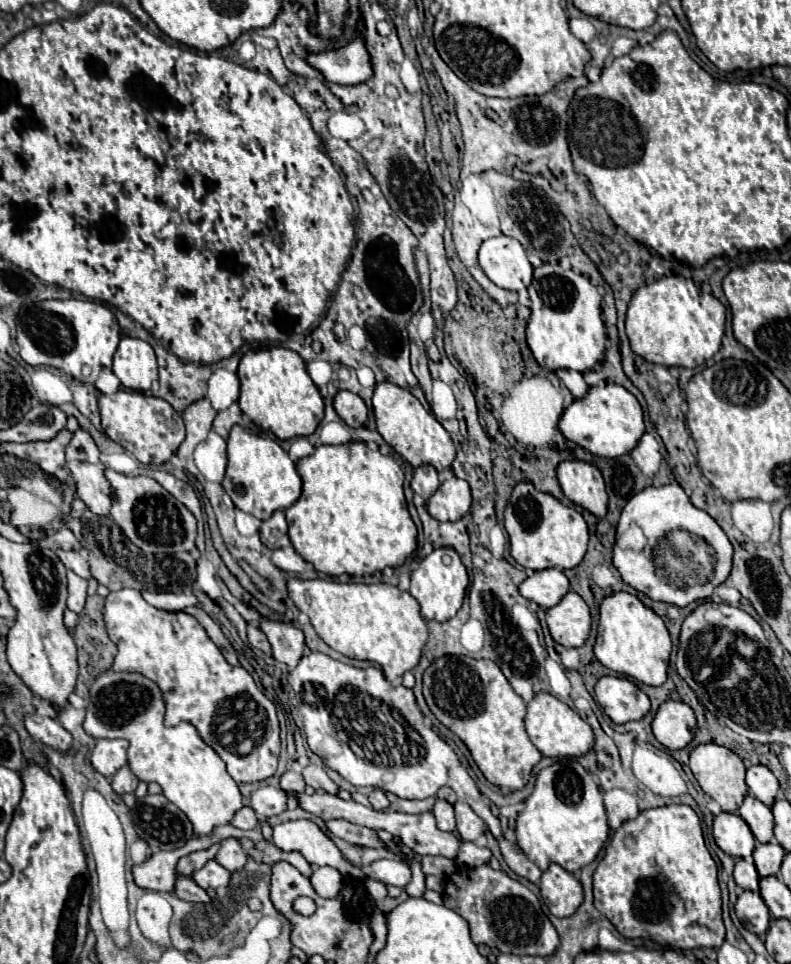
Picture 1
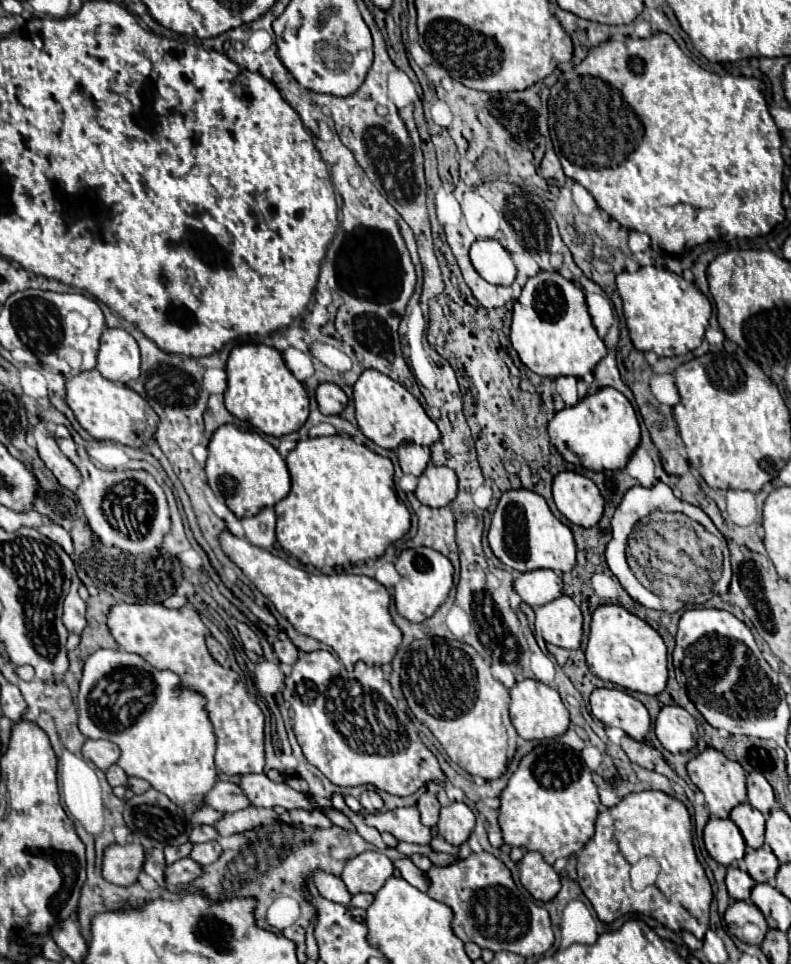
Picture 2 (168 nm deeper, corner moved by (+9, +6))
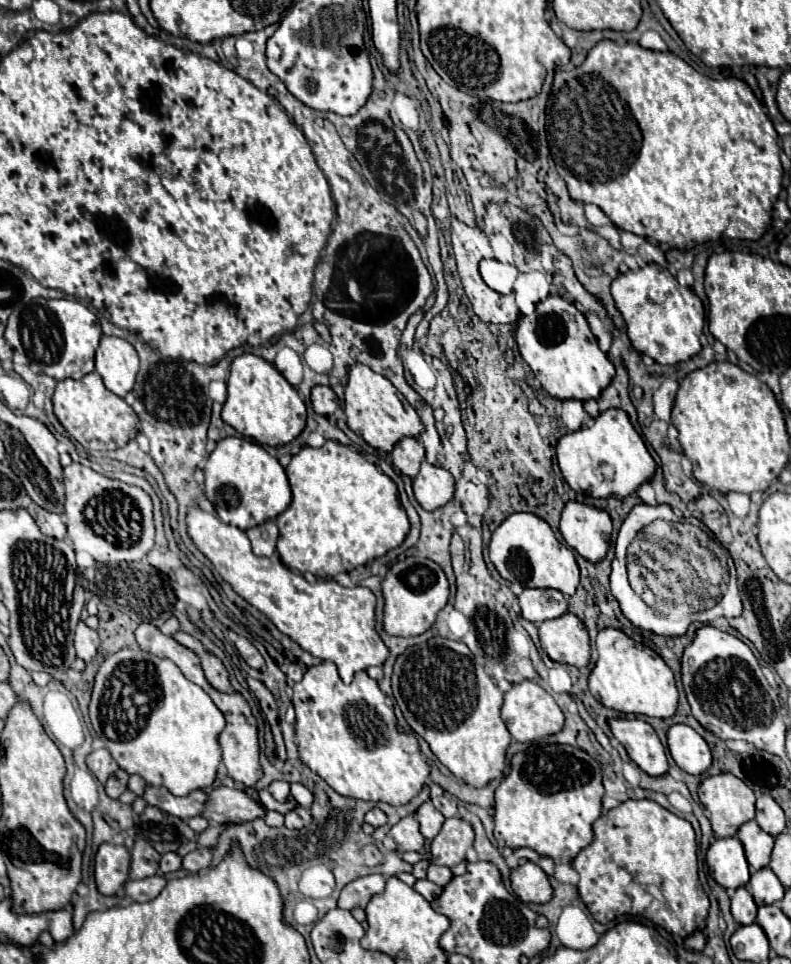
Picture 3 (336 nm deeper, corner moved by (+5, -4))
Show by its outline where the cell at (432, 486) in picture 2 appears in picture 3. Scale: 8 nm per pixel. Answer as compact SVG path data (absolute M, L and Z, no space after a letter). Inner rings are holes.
M421 461L419 473L413 479L413 493L425 511L435 511L453 499L455 481L451 473Z

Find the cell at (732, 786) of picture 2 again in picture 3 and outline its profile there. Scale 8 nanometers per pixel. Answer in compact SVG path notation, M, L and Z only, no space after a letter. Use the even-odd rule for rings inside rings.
M731 773L703 779L699 801L711 813L709 821L717 839L733 837L743 823L755 819L755 793Z

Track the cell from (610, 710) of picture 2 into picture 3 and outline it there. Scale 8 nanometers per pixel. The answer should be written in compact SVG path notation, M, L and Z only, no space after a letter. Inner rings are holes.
M611 719L609 723L615 739L625 747L631 761L647 775L663 777L669 773L665 749L649 723L641 719Z

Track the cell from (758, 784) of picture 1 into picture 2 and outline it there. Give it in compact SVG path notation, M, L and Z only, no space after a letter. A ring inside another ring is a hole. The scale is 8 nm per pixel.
M759 771L747 773L747 797L749 797L749 803L755 809L759 809L763 815L767 815L775 807L773 789Z

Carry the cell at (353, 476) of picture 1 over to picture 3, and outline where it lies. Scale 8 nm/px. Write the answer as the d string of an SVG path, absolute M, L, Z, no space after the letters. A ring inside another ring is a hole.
M325 441L325 445L319 449L303 447L297 455L293 455L285 471L293 491L293 501L277 517L277 525L279 525L277 553L283 565L287 565L289 569L331 579L335 577L331 573L333 571L337 573L341 565L347 567L365 565L367 561L385 555L389 549L399 547L407 537L409 521L405 509L399 503L395 483L357 451L337 441Z

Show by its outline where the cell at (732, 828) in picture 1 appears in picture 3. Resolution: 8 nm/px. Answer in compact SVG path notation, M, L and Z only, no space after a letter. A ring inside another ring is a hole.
M737 837L717 839L707 851L709 875L723 889L739 889L749 883L749 865Z

